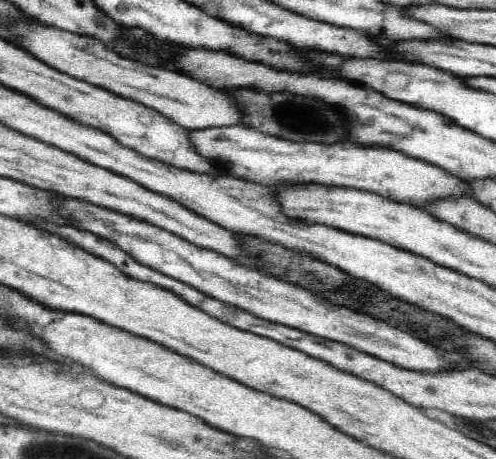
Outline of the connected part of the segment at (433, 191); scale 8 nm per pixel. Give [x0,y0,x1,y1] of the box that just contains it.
[189,124,469,208]

